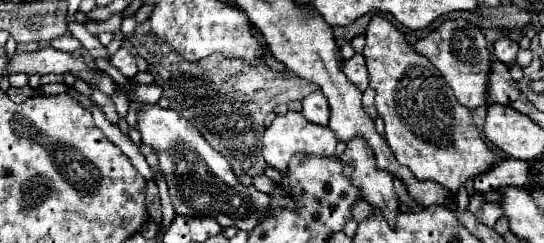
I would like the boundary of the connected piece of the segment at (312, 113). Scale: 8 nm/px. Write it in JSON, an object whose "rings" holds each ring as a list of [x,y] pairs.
{"rings":[[[312,92],[310,96],[306,96],[302,100],[302,114],[306,116],[306,120],[318,124],[318,126],[328,126],[328,118],[330,118],[330,106],[328,100],[324,98],[324,94]]]}

